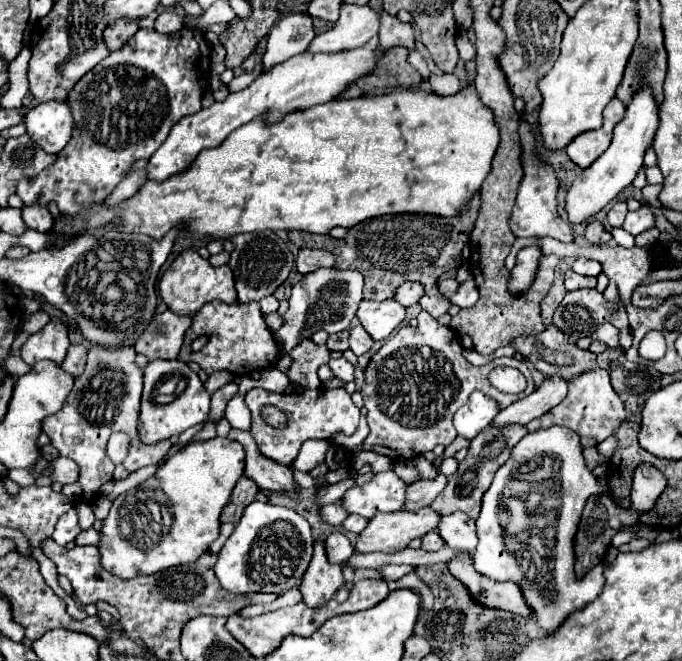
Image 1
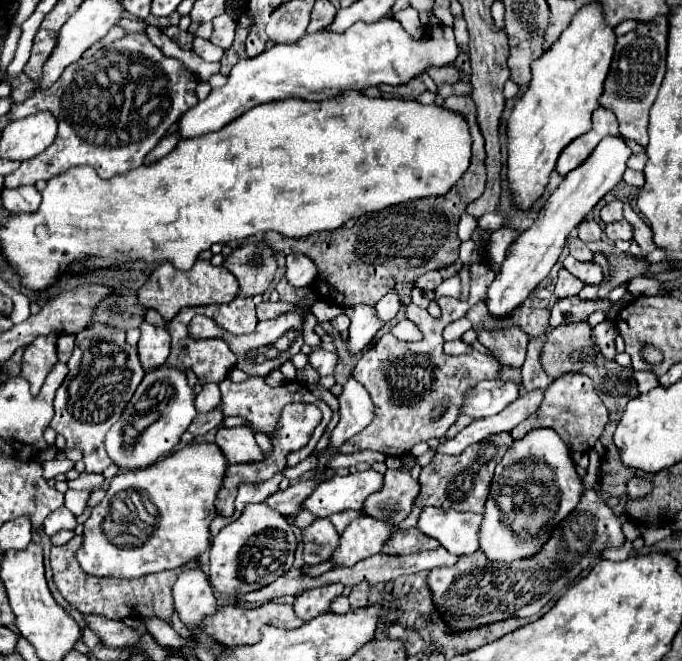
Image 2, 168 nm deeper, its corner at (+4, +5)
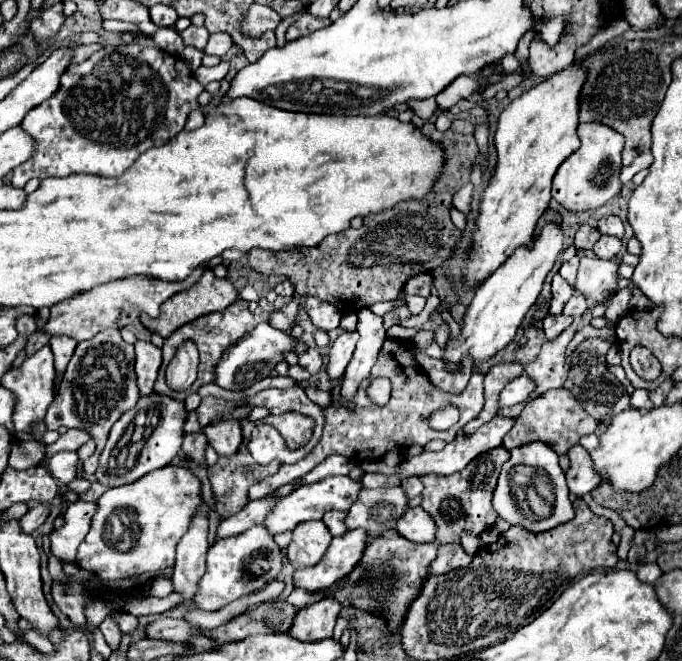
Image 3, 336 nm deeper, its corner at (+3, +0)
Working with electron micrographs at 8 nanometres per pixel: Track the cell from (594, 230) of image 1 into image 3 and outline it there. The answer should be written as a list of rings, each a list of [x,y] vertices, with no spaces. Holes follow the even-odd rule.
[[[581,226],[575,234],[575,248],[579,250],[591,250],[595,246],[595,242],[599,240],[599,230],[591,228],[591,226]]]

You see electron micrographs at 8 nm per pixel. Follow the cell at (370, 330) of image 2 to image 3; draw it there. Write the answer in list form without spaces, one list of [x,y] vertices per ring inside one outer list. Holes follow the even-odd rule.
[[[357,330],[355,332],[341,332],[339,338],[331,344],[329,366],[327,366],[331,380],[337,380],[343,376],[347,362],[353,358],[355,346],[357,346]]]

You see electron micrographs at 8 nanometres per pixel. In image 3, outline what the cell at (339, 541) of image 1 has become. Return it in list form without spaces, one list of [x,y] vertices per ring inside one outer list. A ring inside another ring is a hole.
[[[321,520],[303,522],[293,530],[293,540],[287,546],[287,558],[295,566],[295,570],[315,566],[331,544],[329,528]]]

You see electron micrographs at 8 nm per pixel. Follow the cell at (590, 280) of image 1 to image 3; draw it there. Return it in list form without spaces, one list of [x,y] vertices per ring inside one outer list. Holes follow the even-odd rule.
[[[559,274],[553,276],[553,296],[551,296],[551,306],[549,306],[549,314],[553,316],[559,316],[565,302],[571,298],[573,290],[571,286],[567,284],[567,280],[563,280]]]

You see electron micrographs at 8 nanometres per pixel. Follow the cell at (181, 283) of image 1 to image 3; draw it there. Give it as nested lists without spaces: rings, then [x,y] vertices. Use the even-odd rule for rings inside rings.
[[[203,266],[203,274],[201,278],[195,282],[195,286],[191,286],[189,290],[183,290],[181,294],[175,294],[173,298],[167,298],[163,304],[161,304],[161,314],[157,318],[149,318],[147,314],[141,314],[141,322],[153,330],[153,332],[159,332],[163,338],[167,338],[173,330],[177,330],[179,326],[199,318],[199,316],[205,316],[205,314],[211,314],[211,312],[219,312],[219,310],[225,310],[229,304],[233,304],[237,300],[237,288],[227,280],[227,278],[215,278],[213,270],[209,266]]]

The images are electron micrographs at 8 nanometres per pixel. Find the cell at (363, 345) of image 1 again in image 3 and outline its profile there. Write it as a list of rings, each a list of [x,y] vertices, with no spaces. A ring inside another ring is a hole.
[[[307,296],[307,298],[305,298],[305,310],[307,310],[311,322],[313,322],[317,328],[321,328],[321,330],[325,330],[325,332],[339,328],[341,314],[337,312],[337,308],[335,308],[333,304],[323,302],[323,300],[315,298],[315,296]]]

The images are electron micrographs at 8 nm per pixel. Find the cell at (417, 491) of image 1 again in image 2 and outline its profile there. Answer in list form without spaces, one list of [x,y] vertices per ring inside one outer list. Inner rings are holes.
[[[404,461],[402,471],[386,471],[384,485],[380,491],[372,493],[368,501],[364,501],[362,513],[388,521],[390,525],[398,525],[404,521],[412,509],[412,503],[416,499],[416,493],[420,491],[420,483],[410,477],[410,465],[412,461]]]

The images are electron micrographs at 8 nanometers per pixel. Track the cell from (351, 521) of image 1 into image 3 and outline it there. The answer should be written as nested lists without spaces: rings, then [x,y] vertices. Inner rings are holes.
[[[331,510],[325,514],[323,522],[327,524],[329,532],[333,536],[343,536],[347,532],[347,526],[345,526],[345,512],[337,512],[337,510]]]

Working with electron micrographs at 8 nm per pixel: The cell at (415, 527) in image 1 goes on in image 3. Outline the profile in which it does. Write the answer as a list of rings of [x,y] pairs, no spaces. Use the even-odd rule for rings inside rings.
[[[349,530],[343,536],[333,538],[329,550],[317,566],[295,570],[293,584],[309,592],[329,588],[333,582],[345,578],[357,566],[361,554],[365,554],[367,540],[369,536],[365,534],[365,530]]]

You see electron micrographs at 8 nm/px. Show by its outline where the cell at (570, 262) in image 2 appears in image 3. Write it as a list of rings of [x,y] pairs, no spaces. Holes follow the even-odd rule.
[[[571,258],[571,260],[563,262],[561,268],[559,268],[559,274],[561,274],[571,286],[573,286],[573,282],[575,282],[575,278],[577,278],[577,266],[579,266],[579,258]]]

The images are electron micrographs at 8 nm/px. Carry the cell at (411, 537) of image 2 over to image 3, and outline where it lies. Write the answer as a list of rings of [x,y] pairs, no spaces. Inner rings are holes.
[[[387,530],[383,536],[371,540],[367,544],[367,550],[361,558],[361,562],[355,566],[355,570],[349,574],[349,584],[341,588],[335,594],[309,594],[301,588],[295,588],[287,602],[301,608],[305,604],[313,604],[325,596],[335,596],[339,602],[355,604],[363,610],[371,610],[381,614],[389,622],[389,630],[397,630],[403,624],[403,618],[407,614],[409,604],[417,598],[421,592],[423,580],[427,578],[427,568],[437,556],[437,544],[413,544],[407,538],[401,538],[395,530]],[[373,574],[373,582],[371,582]]]

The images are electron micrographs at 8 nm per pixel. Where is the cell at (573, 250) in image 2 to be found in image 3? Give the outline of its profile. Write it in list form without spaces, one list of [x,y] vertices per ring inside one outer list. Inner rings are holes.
[[[583,256],[575,286],[591,306],[607,302],[617,286],[617,264],[611,260]]]

